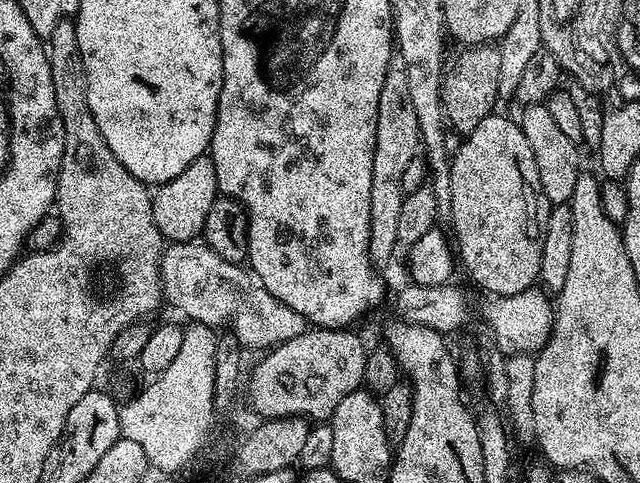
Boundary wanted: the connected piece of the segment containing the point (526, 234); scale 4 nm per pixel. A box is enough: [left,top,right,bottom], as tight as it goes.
[450,114,550,296]

